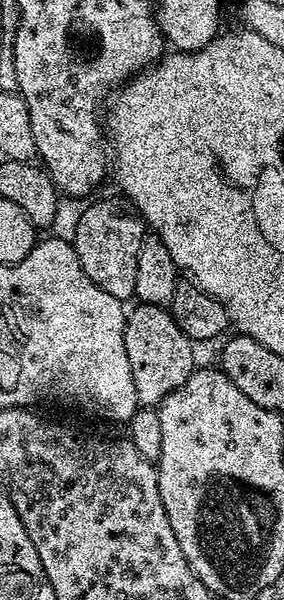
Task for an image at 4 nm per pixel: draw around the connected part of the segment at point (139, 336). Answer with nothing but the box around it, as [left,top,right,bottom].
[124,302,197,408]

